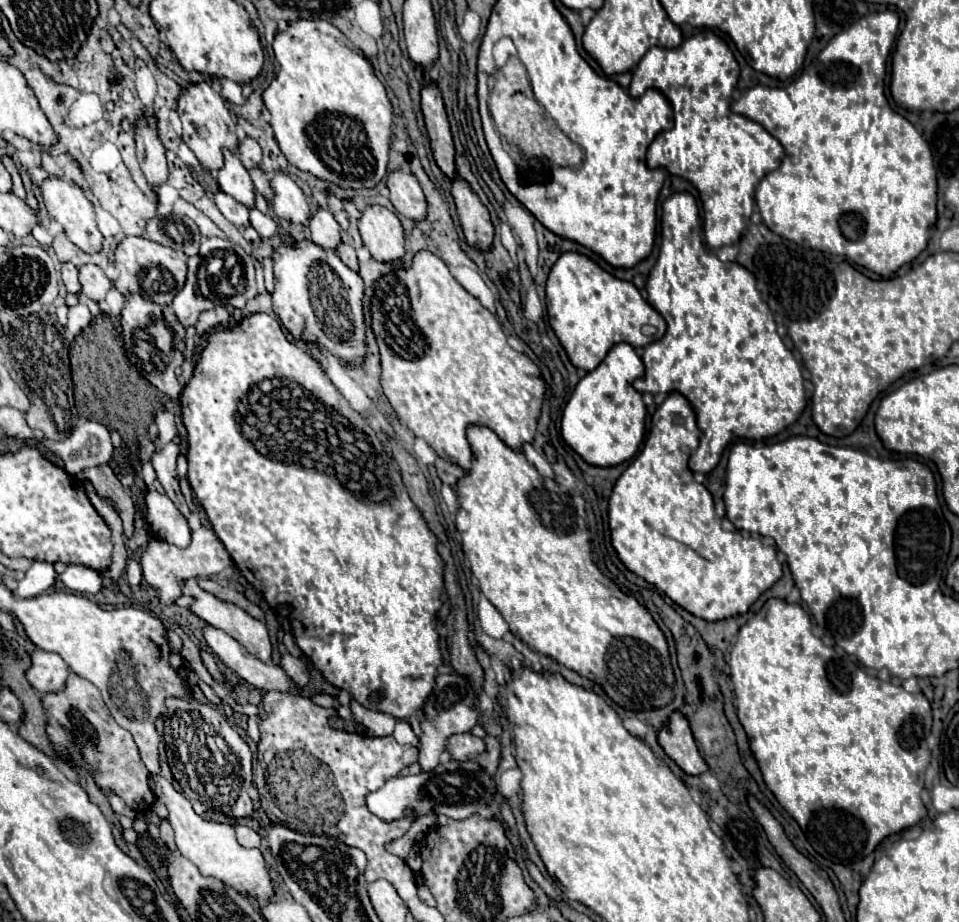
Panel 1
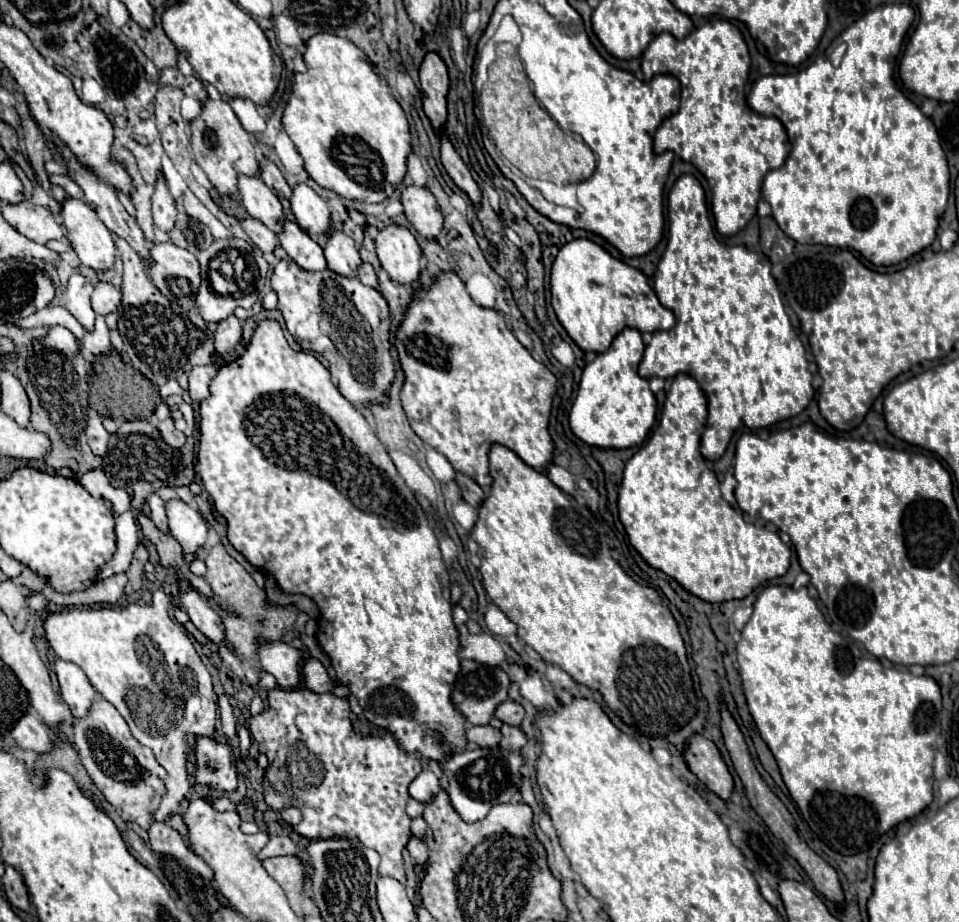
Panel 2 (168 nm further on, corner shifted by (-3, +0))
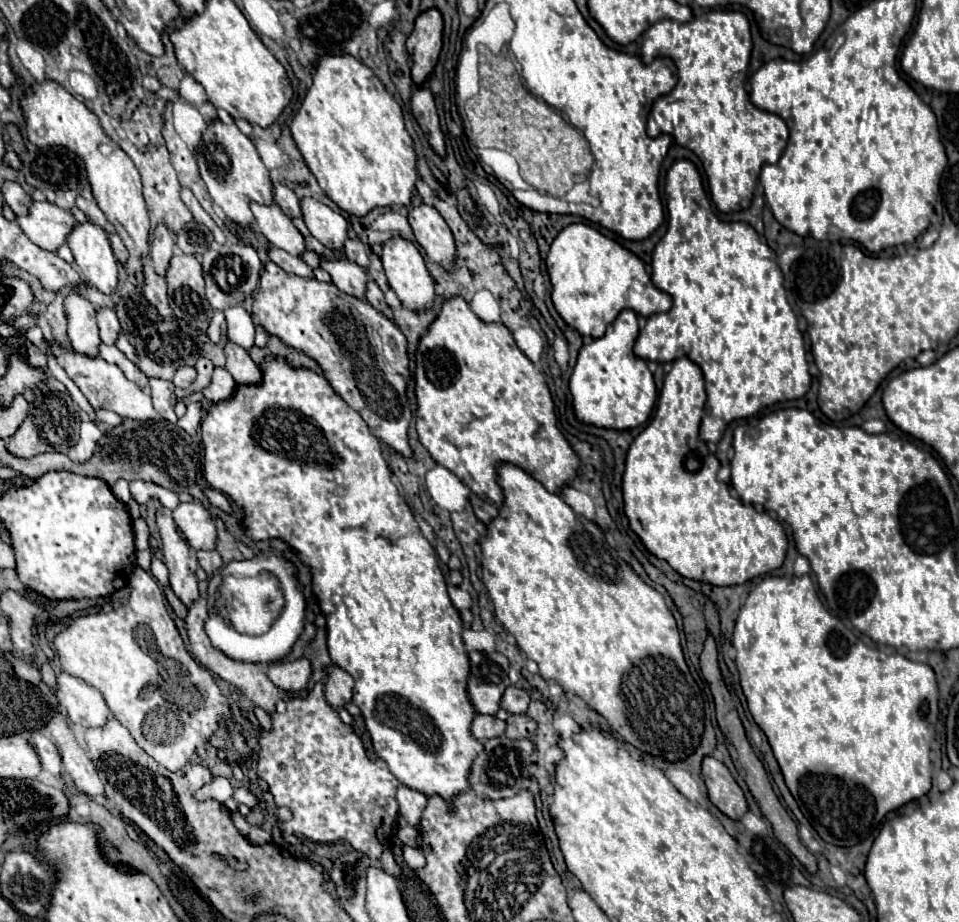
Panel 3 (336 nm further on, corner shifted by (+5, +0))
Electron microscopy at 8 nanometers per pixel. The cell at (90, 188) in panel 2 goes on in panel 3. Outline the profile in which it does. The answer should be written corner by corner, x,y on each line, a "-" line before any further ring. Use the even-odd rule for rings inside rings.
143,260
143,296
151,302
151,306
157,308
161,316
169,316
169,304
167,304
167,284
159,274
155,274
151,262

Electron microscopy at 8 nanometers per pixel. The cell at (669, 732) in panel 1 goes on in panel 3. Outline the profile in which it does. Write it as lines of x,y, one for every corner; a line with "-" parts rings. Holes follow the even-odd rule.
705,756
701,762
701,774
707,786
709,800
729,818
739,820
747,812
747,800
739,784
729,774
727,766
713,756

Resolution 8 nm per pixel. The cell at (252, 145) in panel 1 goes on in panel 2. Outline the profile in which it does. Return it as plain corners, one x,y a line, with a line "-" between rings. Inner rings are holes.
263,160
261,164
261,180
279,196
279,198
291,198
291,186
285,182
285,178
283,178
283,174
281,174
281,170
273,164
273,162
269,162
269,160

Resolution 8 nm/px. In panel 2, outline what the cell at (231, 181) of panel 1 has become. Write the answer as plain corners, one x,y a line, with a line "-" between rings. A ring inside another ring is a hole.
239,176
239,198
245,210
253,218
263,222
271,232
279,234
283,230
283,220
285,220
283,206
275,196
275,192
267,188
265,182
261,182
261,178

